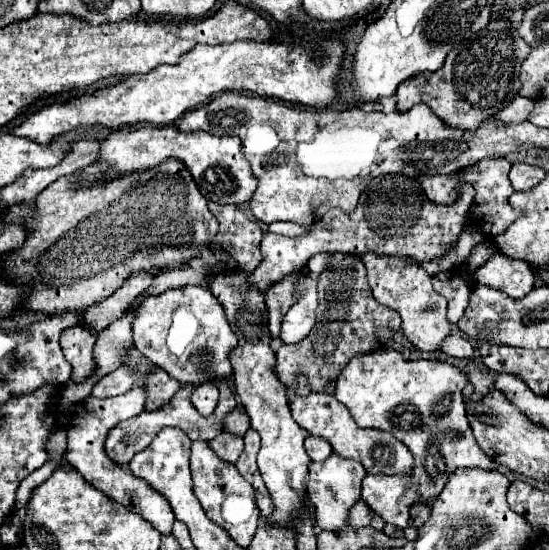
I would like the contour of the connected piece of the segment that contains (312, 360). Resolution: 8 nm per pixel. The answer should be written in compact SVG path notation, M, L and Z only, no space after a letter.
M334 254L330 268L320 274L318 296L320 306L316 312L314 330L302 342L282 344L276 352L274 372L286 388L294 388L298 376L304 376L314 392L324 392L324 388L340 376L344 366L354 356L364 356L366 352L372 354L384 348L386 340L390 340L400 328L400 316L394 310L374 302L360 256Z

